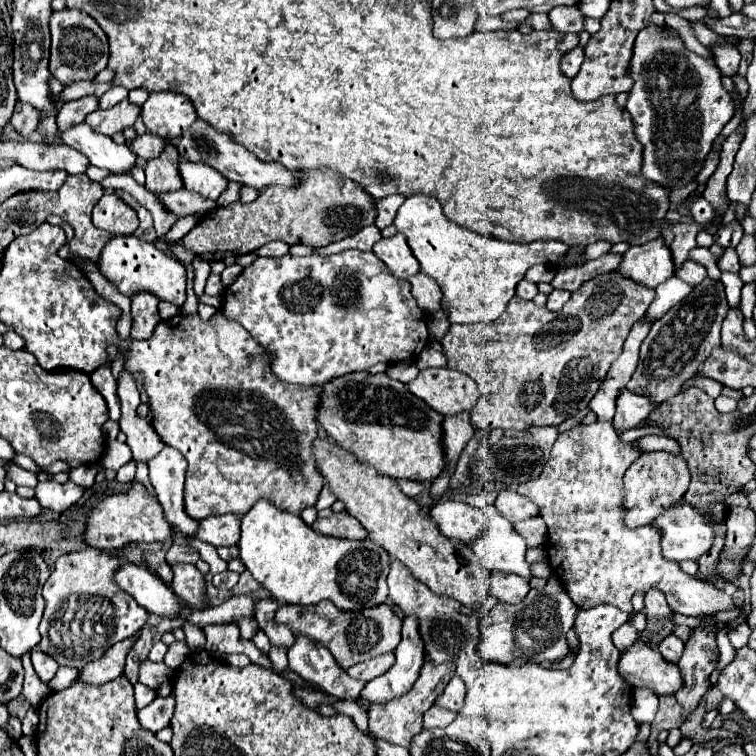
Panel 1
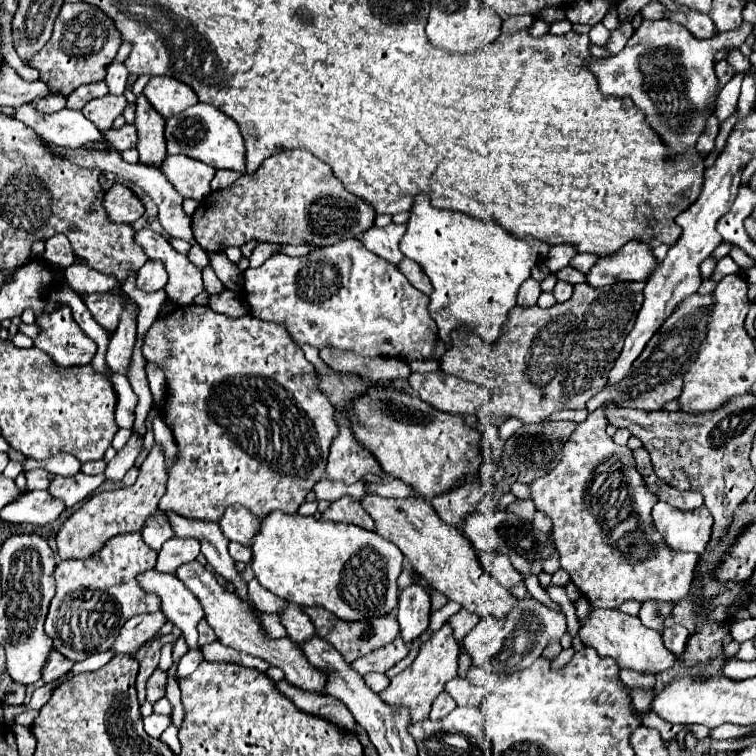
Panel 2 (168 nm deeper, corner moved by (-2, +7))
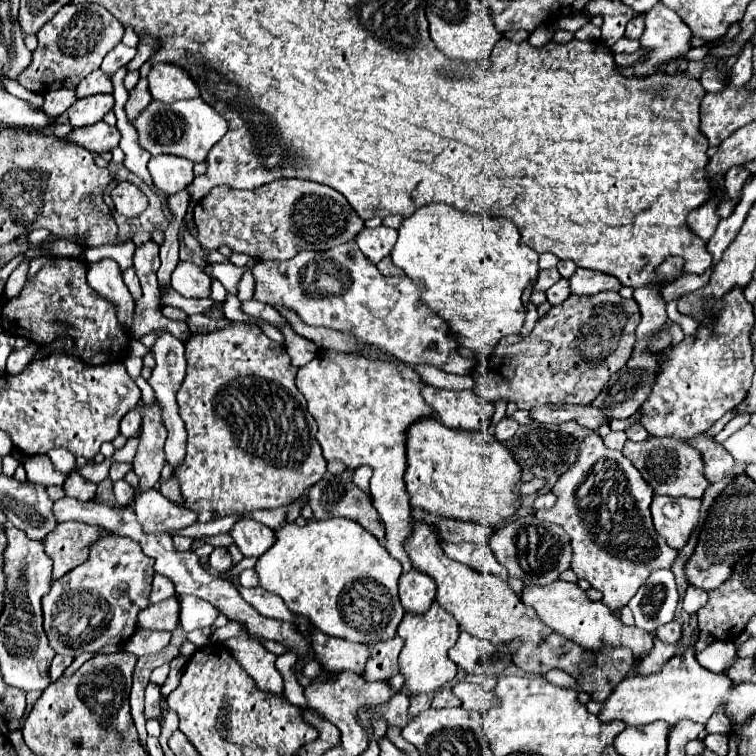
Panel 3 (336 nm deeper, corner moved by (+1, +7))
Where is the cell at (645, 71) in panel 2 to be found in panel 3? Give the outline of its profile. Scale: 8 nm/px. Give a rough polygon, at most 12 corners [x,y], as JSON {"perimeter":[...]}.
{"perimeter":[[666,5],[644,15],[642,47],[648,61],[636,61],[638,77],[690,51],[692,33]]}

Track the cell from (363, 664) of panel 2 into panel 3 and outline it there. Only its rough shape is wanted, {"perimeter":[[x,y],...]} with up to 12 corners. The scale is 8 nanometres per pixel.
{"perimeter":[[400,637],[372,647],[366,681],[390,679],[398,669]]}

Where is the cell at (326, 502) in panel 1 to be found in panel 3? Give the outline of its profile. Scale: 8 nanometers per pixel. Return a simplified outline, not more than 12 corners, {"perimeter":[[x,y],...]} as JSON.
{"perimeter":[[320,349],[296,385],[326,461],[374,469],[406,543],[406,429],[434,417],[398,359]]}

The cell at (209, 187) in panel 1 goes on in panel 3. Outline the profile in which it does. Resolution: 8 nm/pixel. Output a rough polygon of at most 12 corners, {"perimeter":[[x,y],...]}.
{"perimeter":[[150,157],[148,171],[164,195],[188,187],[192,161]]}

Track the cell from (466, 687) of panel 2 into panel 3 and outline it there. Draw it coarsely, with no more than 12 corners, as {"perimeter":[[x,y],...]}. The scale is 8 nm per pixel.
{"perimeter":[[456,683],[464,709],[486,715],[500,701],[478,683]]}

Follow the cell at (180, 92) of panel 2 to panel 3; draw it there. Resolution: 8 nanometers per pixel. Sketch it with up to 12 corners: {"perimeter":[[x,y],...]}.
{"perimeter":[[154,65],[152,99],[162,103],[200,97],[178,65]]}

